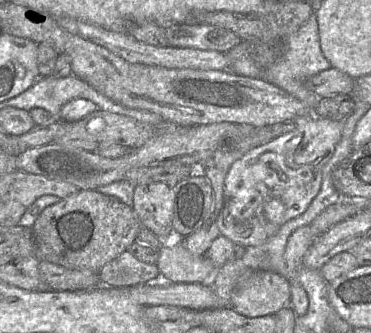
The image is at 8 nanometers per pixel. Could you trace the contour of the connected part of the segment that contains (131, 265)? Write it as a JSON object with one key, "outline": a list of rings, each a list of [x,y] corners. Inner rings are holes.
{"outline":[[[126,250],[100,269],[99,280],[100,284],[110,287],[133,287],[149,280],[160,280],[160,271],[157,264],[141,262]]]}

